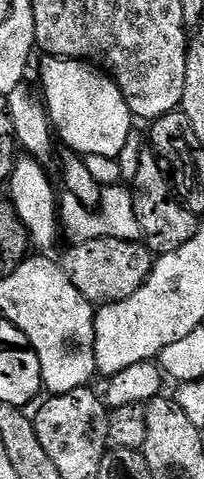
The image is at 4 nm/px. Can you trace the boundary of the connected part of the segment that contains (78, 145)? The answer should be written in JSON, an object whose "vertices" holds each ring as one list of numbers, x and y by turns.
{"vertices":[[46,56,43,61,42,86,46,90,44,105,57,139,59,141,62,139,61,143,65,147,83,158,87,156,103,156,109,160,117,158,132,131,130,125,132,115,117,82,95,65,87,64,85,60,63,60,59,56]]}

